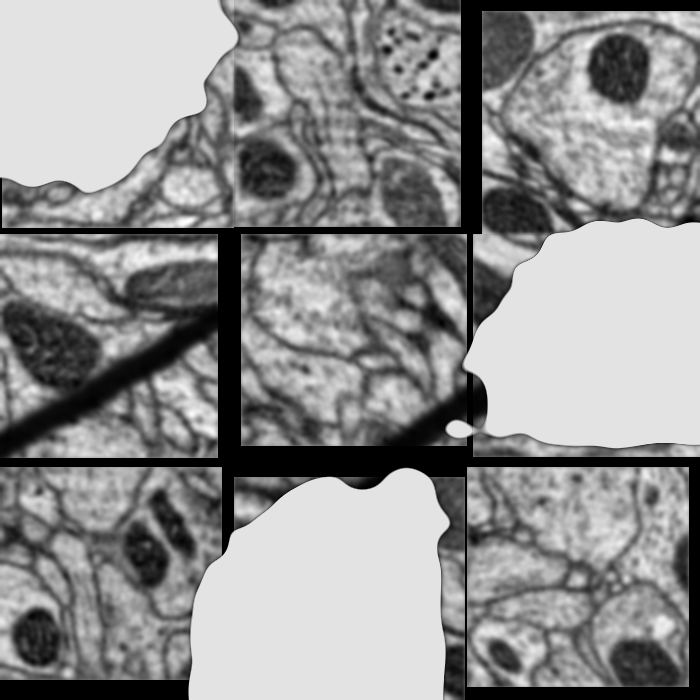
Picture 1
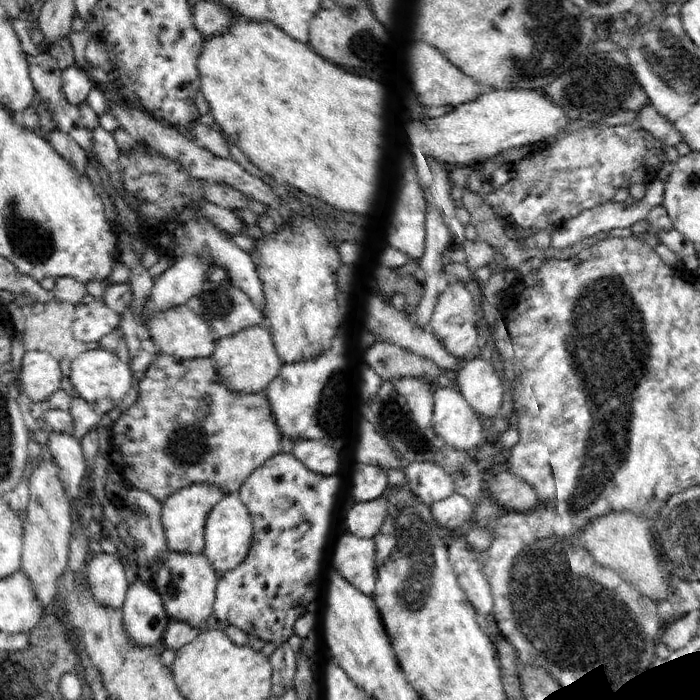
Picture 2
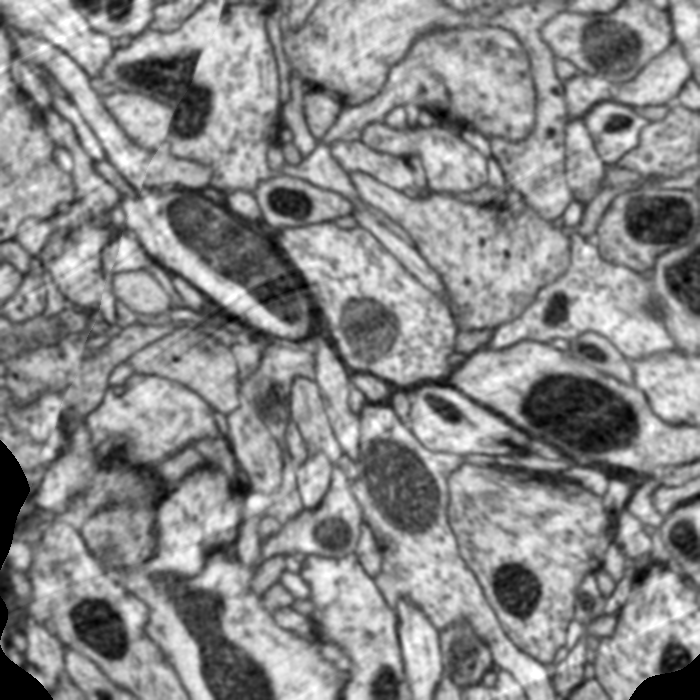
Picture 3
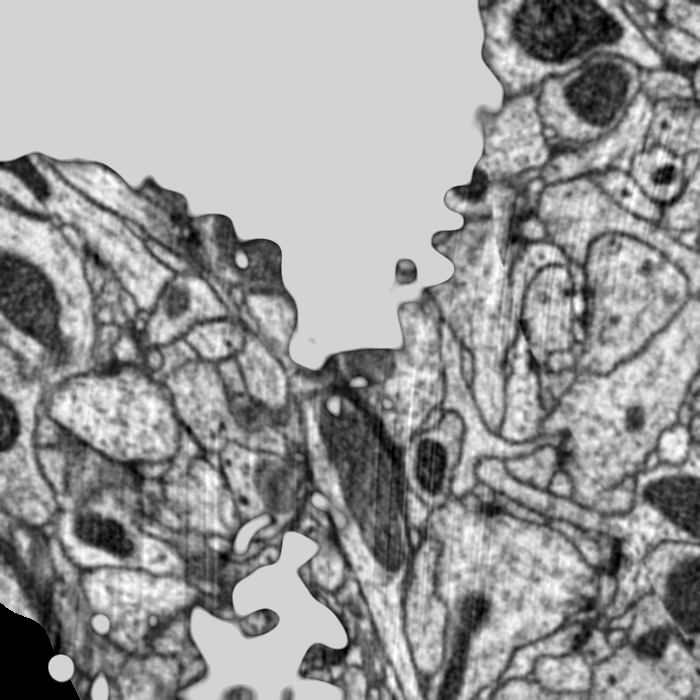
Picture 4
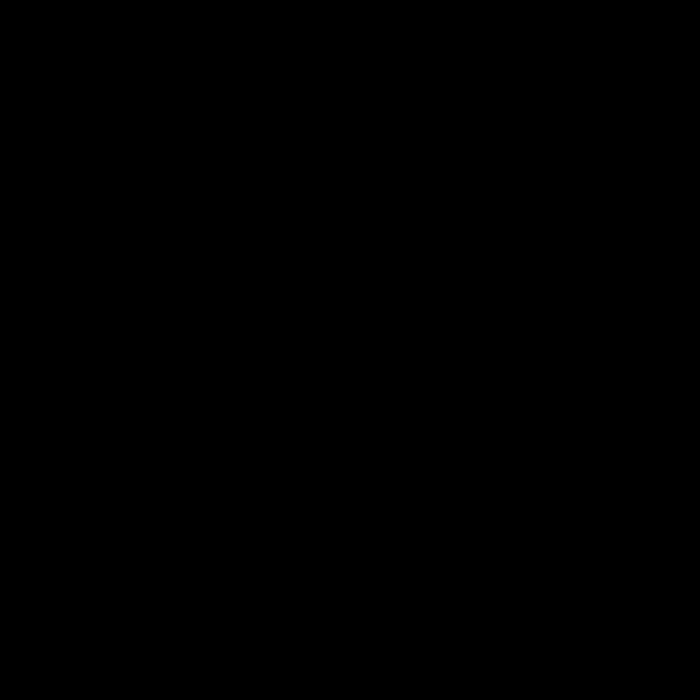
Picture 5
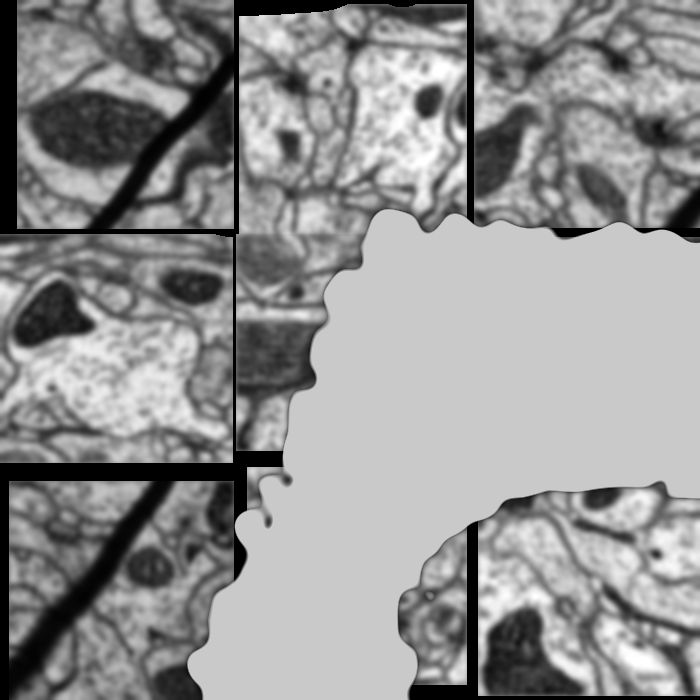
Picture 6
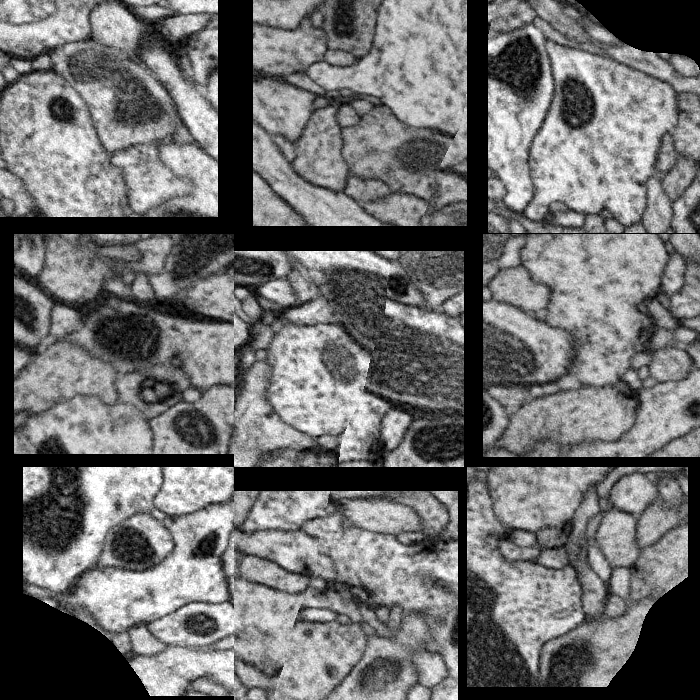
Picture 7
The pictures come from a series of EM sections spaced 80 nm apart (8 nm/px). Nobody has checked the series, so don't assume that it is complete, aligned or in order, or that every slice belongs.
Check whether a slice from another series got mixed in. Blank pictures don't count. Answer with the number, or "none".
2

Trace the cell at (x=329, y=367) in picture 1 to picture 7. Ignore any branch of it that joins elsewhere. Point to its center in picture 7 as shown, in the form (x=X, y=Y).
(x=442, y=262)

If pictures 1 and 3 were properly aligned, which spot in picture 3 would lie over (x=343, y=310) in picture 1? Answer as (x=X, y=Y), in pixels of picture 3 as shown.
(x=191, y=443)

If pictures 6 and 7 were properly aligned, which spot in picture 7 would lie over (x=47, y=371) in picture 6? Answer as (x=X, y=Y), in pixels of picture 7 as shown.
(x=498, y=131)

